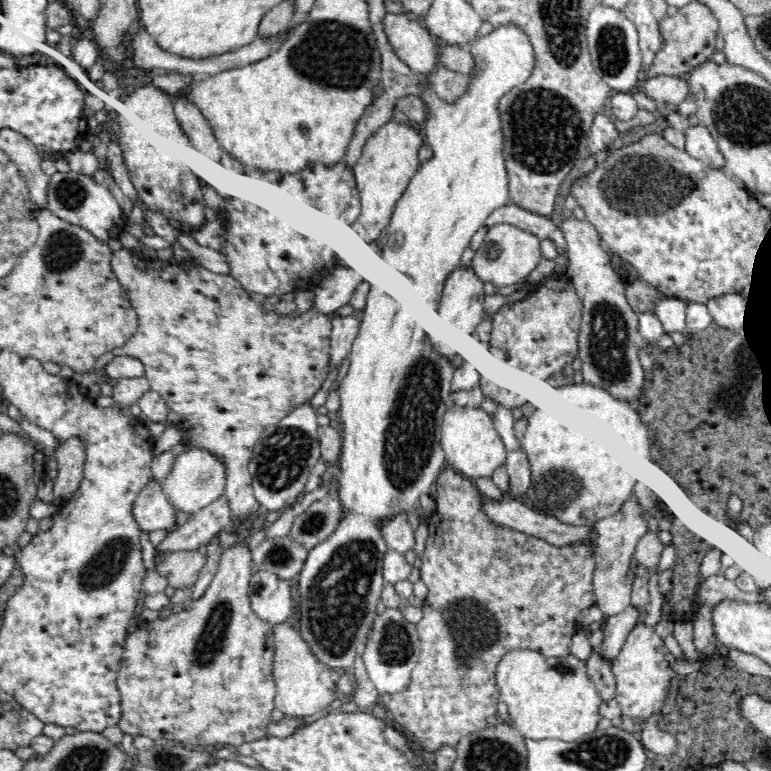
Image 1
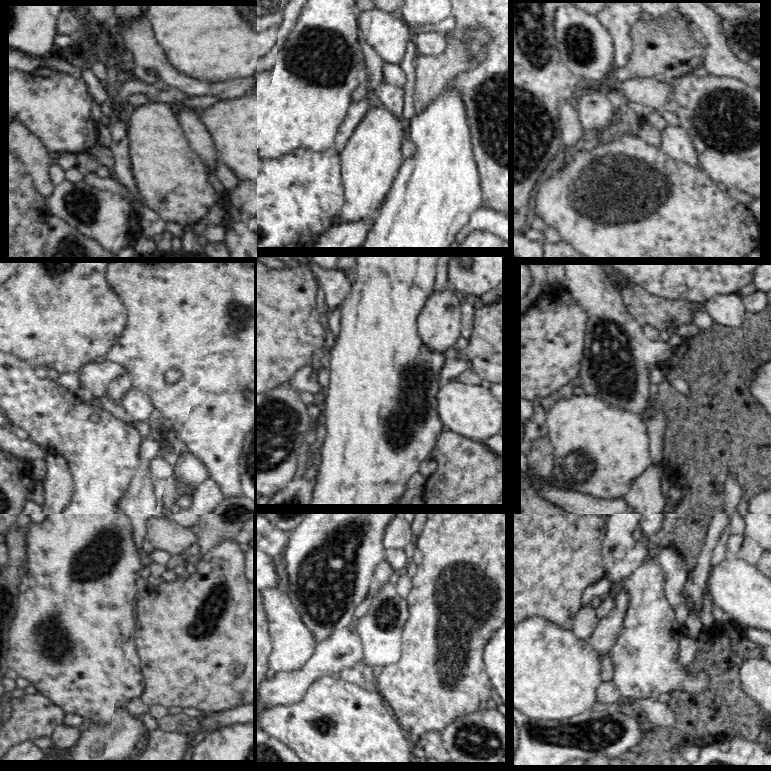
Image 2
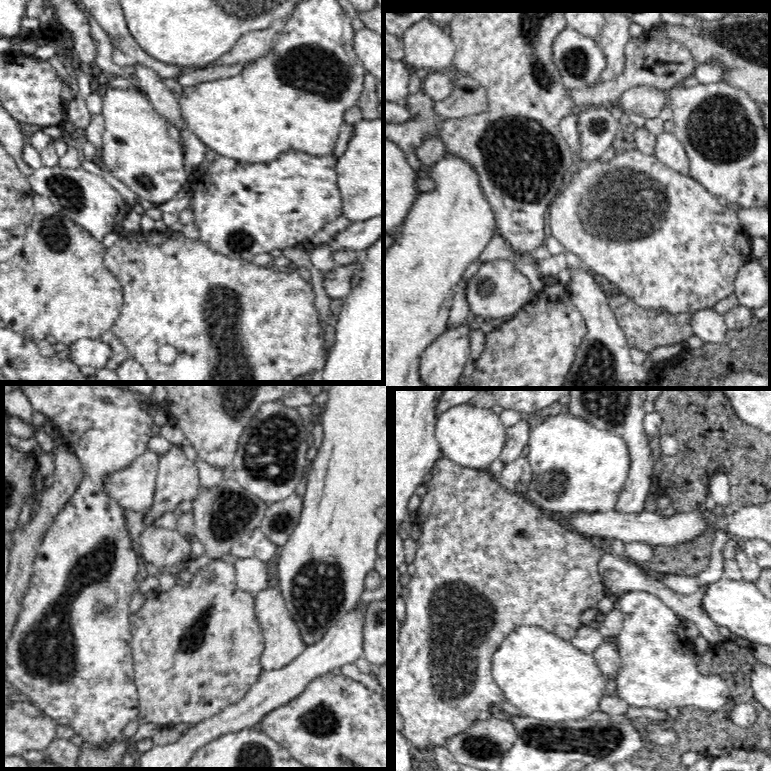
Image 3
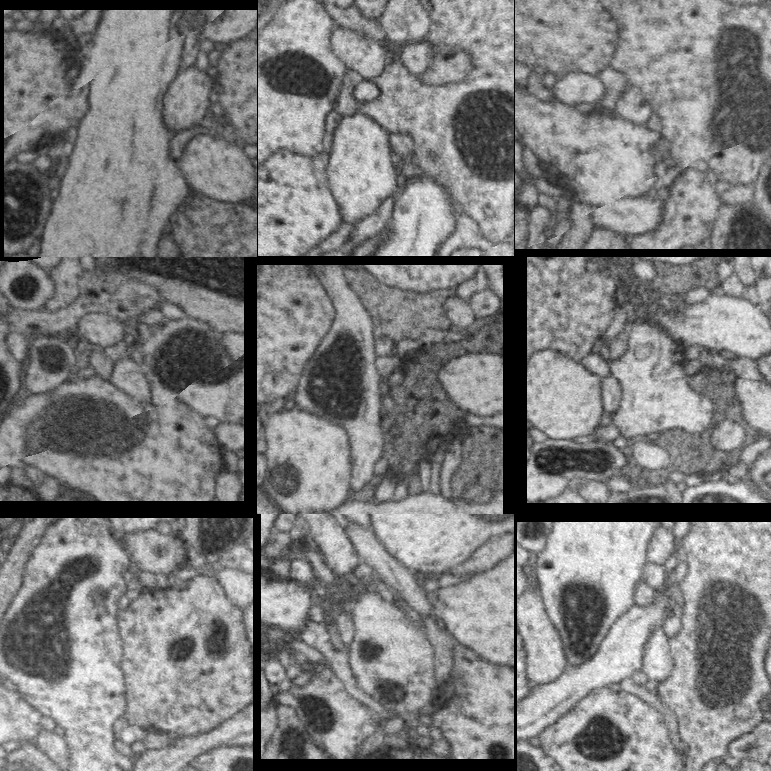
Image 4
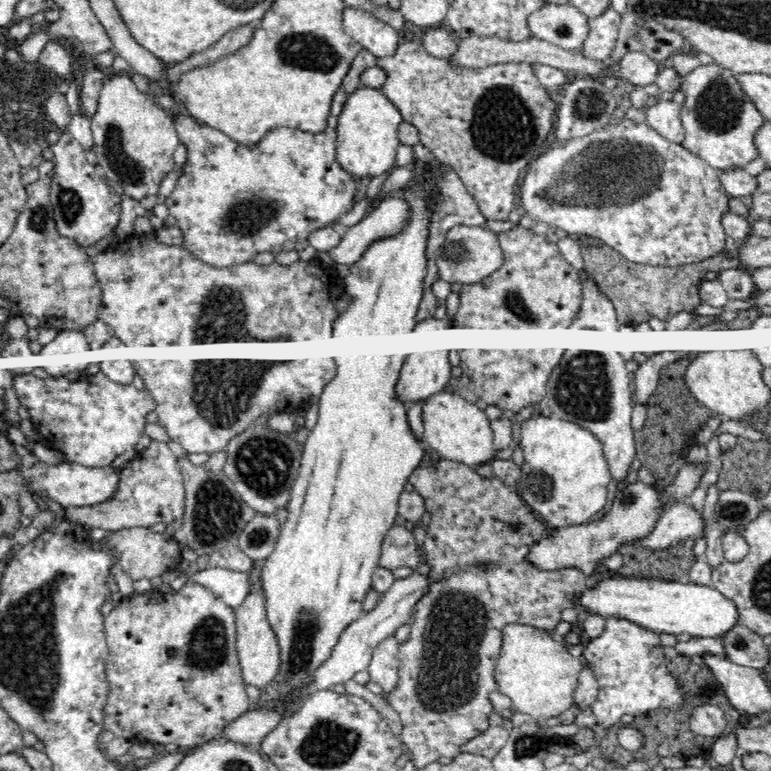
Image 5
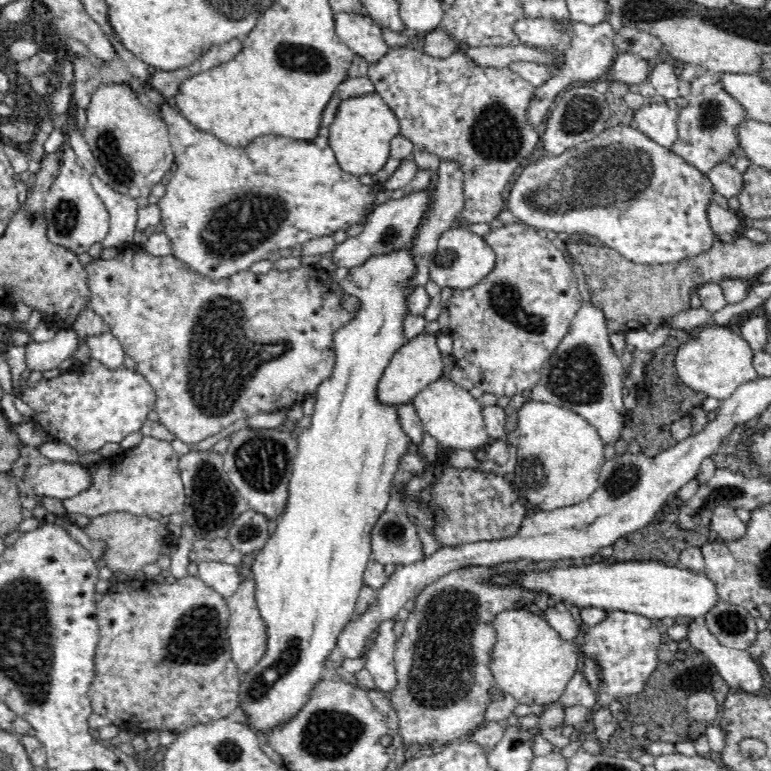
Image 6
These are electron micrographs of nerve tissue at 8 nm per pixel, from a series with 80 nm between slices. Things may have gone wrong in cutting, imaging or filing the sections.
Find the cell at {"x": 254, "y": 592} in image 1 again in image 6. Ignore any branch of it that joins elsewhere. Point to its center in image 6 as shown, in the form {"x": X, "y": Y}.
{"x": 224, "y": 579}

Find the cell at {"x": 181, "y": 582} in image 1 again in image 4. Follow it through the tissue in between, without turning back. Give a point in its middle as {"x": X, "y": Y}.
{"x": 150, "y": 550}

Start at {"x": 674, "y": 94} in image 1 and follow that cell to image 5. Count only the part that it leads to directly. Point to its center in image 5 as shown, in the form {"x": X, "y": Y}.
{"x": 637, "y": 68}

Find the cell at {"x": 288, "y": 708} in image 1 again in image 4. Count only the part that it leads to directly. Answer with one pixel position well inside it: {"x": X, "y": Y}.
{"x": 546, "y": 658}

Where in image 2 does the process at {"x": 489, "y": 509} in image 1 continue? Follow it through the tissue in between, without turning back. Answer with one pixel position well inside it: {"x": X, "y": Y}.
{"x": 603, "y": 512}

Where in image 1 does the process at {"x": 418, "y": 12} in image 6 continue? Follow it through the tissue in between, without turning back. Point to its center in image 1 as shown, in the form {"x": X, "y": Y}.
{"x": 452, "y": 20}

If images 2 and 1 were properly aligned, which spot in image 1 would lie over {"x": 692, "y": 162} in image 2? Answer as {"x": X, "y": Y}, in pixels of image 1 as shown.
{"x": 706, "y": 157}

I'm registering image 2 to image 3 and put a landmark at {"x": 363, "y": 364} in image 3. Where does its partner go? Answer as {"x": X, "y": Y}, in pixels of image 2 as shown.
{"x": 362, "y": 356}

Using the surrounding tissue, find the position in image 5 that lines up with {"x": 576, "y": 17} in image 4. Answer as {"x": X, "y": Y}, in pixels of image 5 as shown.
{"x": 75, "y": 283}

